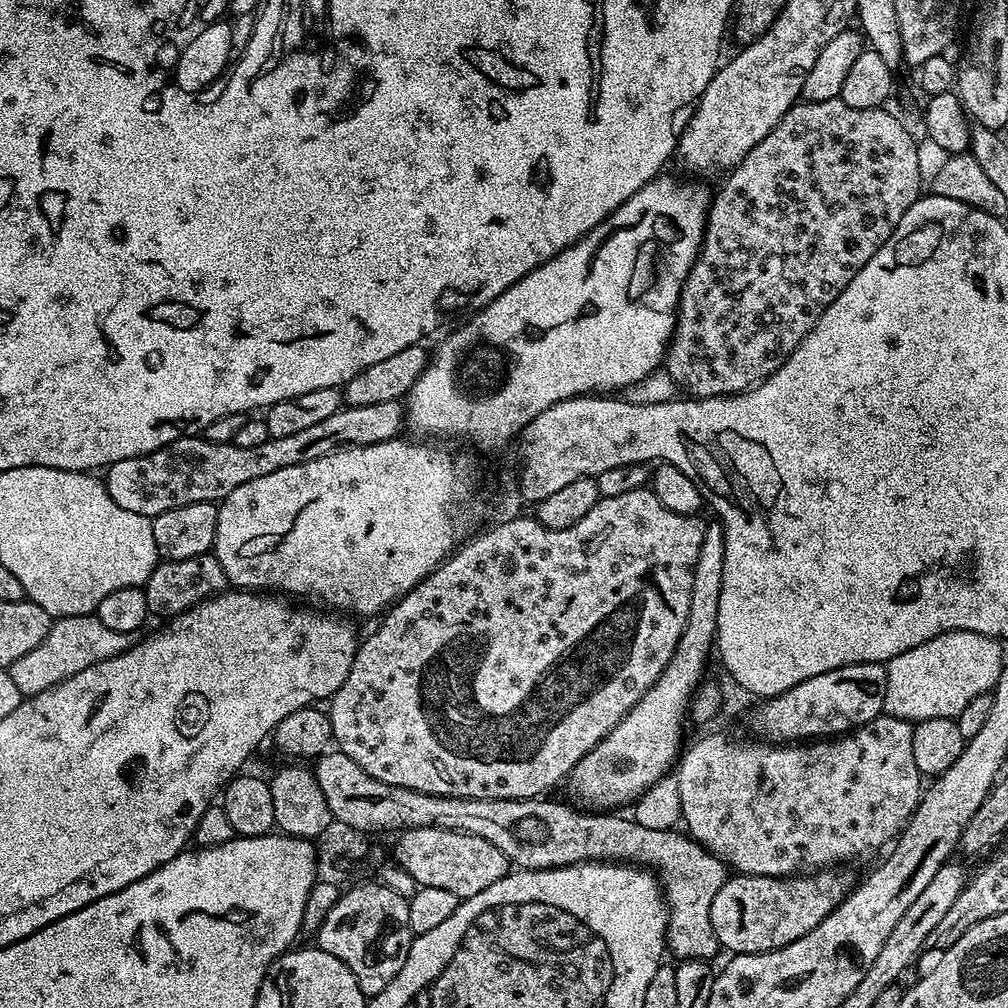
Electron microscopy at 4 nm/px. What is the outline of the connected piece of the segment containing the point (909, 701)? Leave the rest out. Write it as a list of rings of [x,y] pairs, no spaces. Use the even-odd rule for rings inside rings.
[[[943,632],[930,638],[930,642],[922,642],[922,646],[914,646],[898,654],[893,660],[887,661],[884,670],[884,712],[909,722],[956,718],[974,697],[995,689],[996,679],[1005,663],[1000,647],[999,639],[977,632]]]

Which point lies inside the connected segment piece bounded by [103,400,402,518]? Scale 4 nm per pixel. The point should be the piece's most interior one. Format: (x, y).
(193, 469)

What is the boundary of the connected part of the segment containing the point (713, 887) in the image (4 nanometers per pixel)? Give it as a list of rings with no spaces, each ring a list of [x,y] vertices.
[[[660,830],[664,835],[664,864],[658,870],[658,884],[662,889],[663,899],[666,901],[666,948],[673,952],[677,961],[703,960],[711,961],[715,952],[719,953],[721,947],[716,941],[716,935],[710,922],[710,902],[714,902],[714,894],[722,890],[726,879],[726,865],[724,861],[708,851],[703,845],[696,843],[691,836],[680,830]]]

